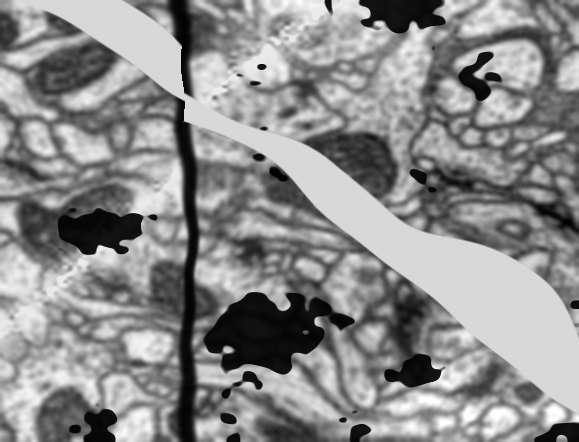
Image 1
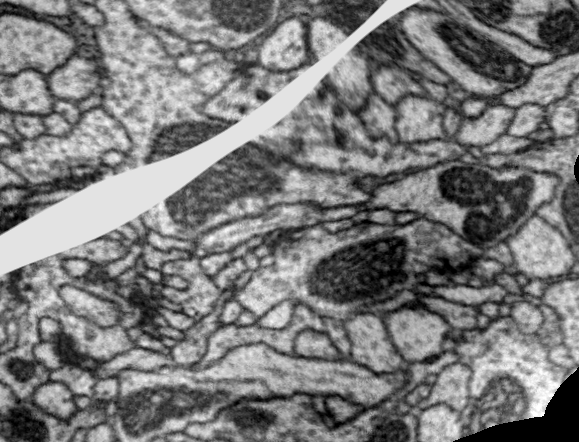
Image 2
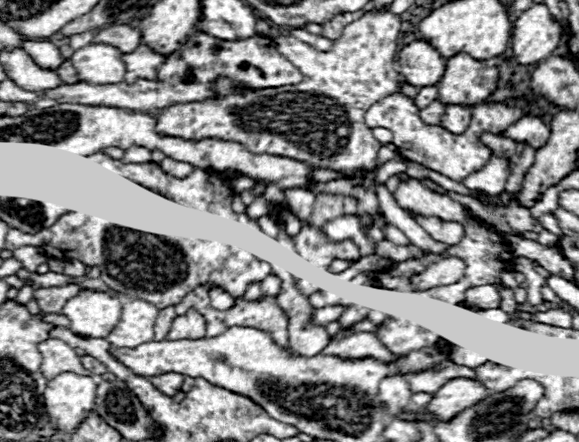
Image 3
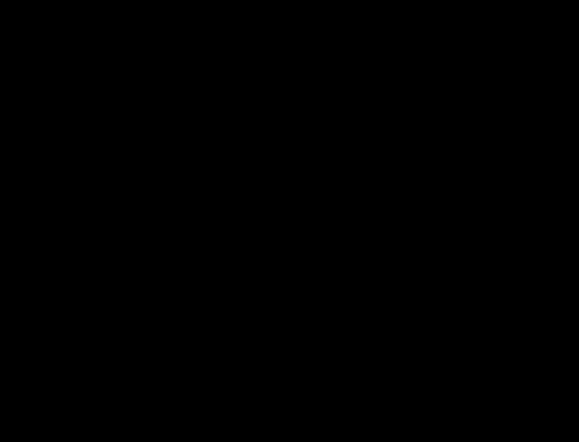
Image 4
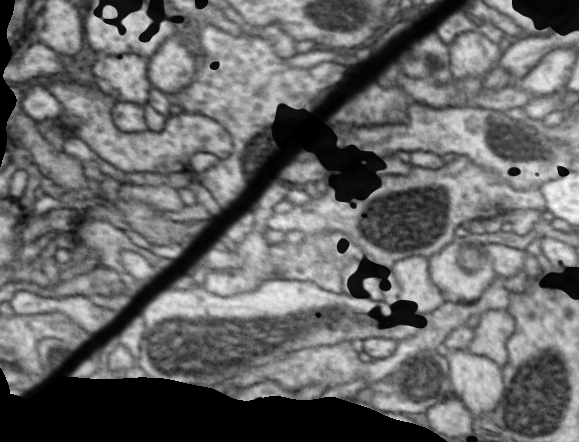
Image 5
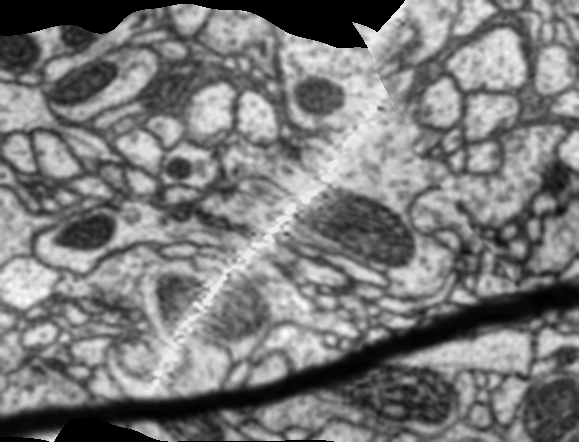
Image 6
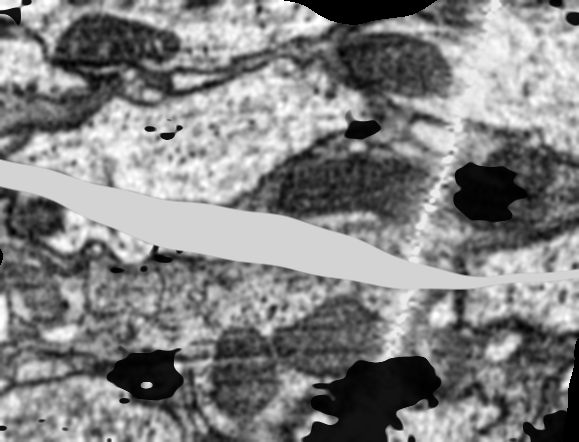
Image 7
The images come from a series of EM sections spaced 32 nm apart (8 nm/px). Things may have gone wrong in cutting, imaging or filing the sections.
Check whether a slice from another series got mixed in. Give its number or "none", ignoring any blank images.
7

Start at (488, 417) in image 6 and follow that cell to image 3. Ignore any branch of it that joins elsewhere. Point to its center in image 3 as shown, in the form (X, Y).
(403, 434)

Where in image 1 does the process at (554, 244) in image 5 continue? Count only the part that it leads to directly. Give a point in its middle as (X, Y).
(33, 326)

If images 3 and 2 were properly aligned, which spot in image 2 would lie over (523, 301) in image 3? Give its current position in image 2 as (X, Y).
(12, 333)

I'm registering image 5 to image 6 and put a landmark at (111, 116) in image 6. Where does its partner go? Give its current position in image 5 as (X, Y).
(504, 22)

